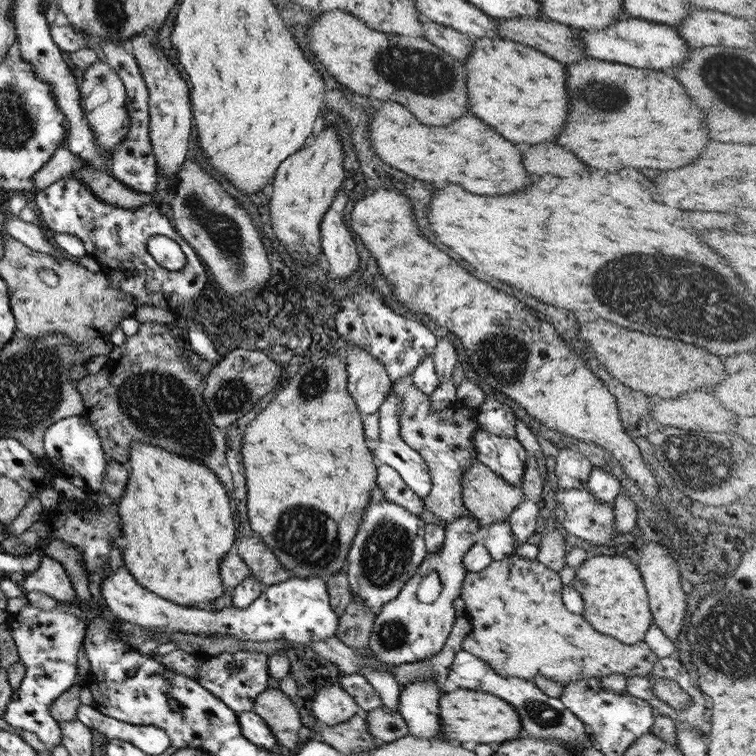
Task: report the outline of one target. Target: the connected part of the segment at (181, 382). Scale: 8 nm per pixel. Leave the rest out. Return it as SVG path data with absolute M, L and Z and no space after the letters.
M145 322L144 324L138 324L138 331L135 332L133 336L126 336L123 339L122 345L113 346L113 353L108 355L108 359L106 363L102 366L102 368L96 374L88 374L87 376L83 376L81 380L76 380L74 382L74 388L79 391L81 395L84 409L81 413L81 416L88 420L88 423L95 429L95 432L98 434L100 445L102 451L105 456L109 459L113 459L115 462L123 465L123 468L128 472L128 452L129 445L131 441L141 441L144 443L153 444L153 446L163 448L164 451L175 453L176 455L185 455L190 459L203 460L203 464L211 470L211 472L215 472L215 476L219 476L219 480L221 480L221 484L225 486L225 490L228 492L228 496L230 498L229 503L231 504L231 500L233 500L233 496L231 496L231 490L233 490L233 486L231 486L231 476L229 476L229 470L227 470L227 464L225 464L225 458L223 458L223 452L225 452L225 440L223 440L223 436L221 436L222 431L219 432L215 426L213 426L211 417L209 416L209 411L207 410L206 404L202 399L202 377L197 372L197 368L191 368L184 362L184 358L182 358L181 341L176 341L173 339L173 336L170 333L170 327L165 325L158 325L157 323Z

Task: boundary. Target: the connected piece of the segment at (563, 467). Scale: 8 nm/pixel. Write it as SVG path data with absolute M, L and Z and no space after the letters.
M572 448L561 449L555 458L554 474L557 477L558 486L567 489L585 489L591 463Z

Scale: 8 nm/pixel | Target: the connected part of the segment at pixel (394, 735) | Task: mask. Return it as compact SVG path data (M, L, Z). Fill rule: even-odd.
M383 705L362 714L367 722L367 733L373 739L378 738L389 743L407 735L407 726L399 713L394 713Z

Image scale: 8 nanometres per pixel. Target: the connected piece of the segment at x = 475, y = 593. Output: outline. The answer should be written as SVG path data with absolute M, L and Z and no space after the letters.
M511 554L491 561L483 570L464 576L458 598L466 606L470 631L461 650L483 660L502 677L519 677L531 681L537 674L563 686L581 677L597 677L617 673L629 678L639 675L651 681L651 691L672 709L684 709L689 695L674 680L654 678L651 671L656 654L641 640L625 644L599 634L583 615L569 612L562 603L558 573L536 558L527 560Z

